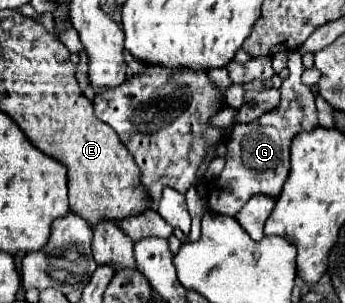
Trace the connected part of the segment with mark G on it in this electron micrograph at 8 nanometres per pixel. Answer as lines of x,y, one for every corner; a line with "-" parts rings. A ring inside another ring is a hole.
298,51
288,53
288,69
290,77
282,81
280,93
280,105
262,117
258,117
252,123
234,123
228,139
226,139
226,167
222,175
212,181
210,191
208,191
208,207
214,213
220,215
230,215
238,213
242,205
252,195
272,195
278,197
282,191
284,181
288,179
290,171
290,139
300,133
300,131
310,131
318,125
316,119
316,105
314,105
314,93
310,87
302,85
300,75
304,71
302,67
302,57

